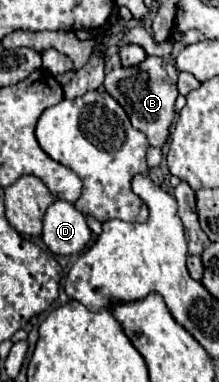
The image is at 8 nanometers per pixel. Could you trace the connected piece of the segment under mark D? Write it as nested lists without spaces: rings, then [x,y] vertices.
[[[56,200],[44,216],[42,240],[50,252],[70,256],[84,250],[92,232],[86,224],[84,214],[80,214],[70,202]]]

